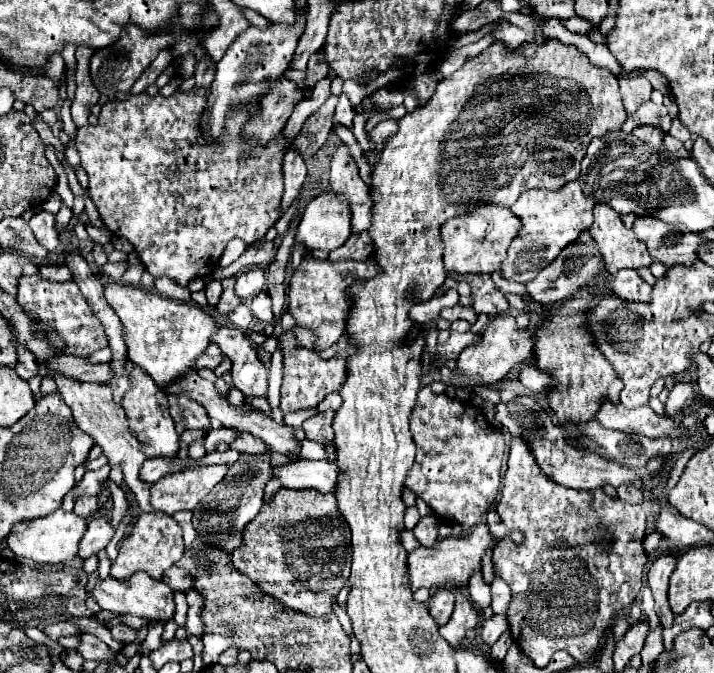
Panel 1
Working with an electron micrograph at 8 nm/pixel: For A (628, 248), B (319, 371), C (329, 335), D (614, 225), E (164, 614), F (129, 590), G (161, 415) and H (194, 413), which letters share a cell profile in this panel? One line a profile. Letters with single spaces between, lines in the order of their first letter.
A D
B
C
E F
G
H

